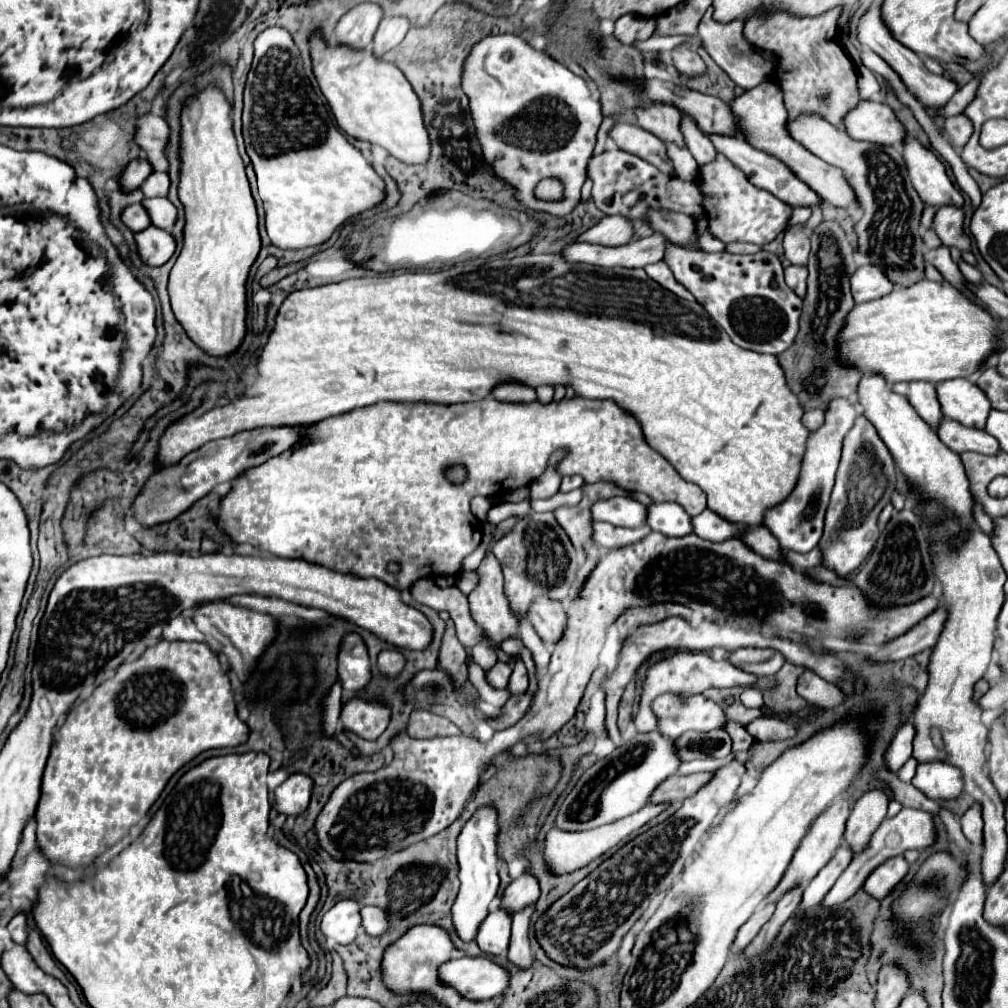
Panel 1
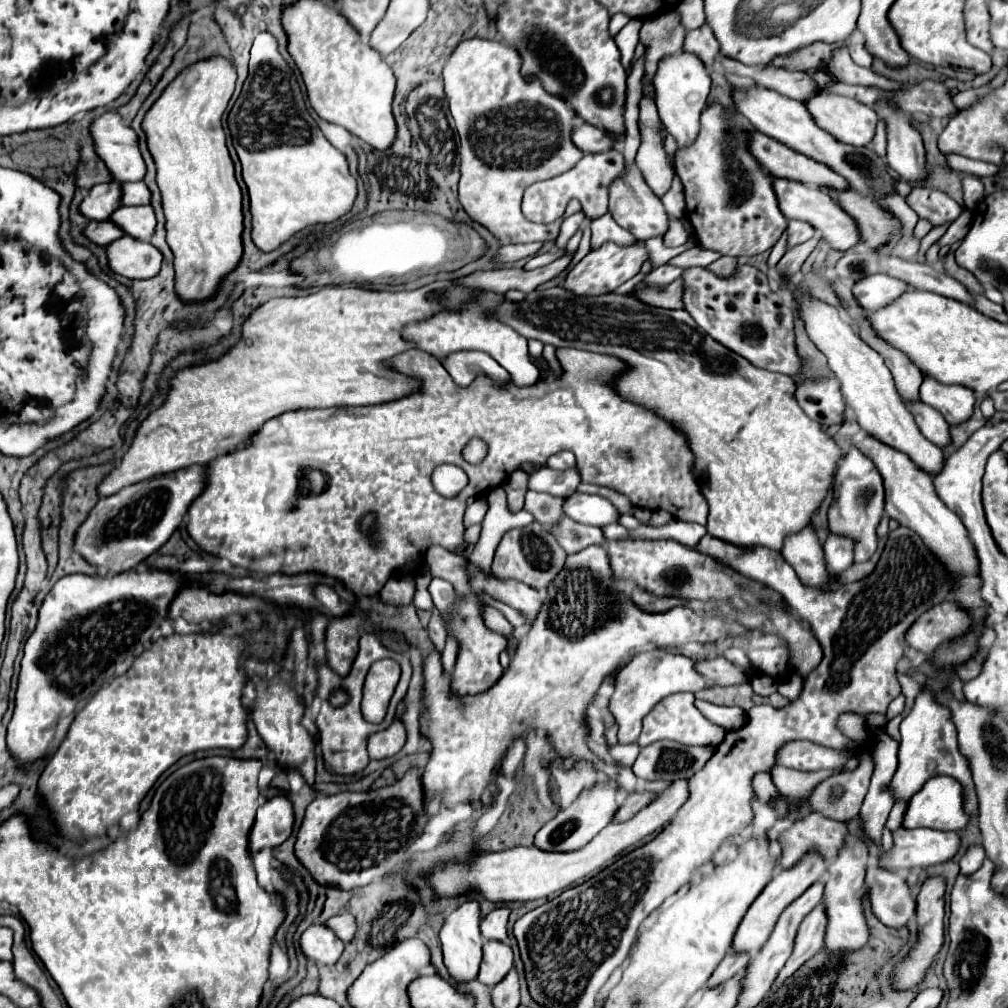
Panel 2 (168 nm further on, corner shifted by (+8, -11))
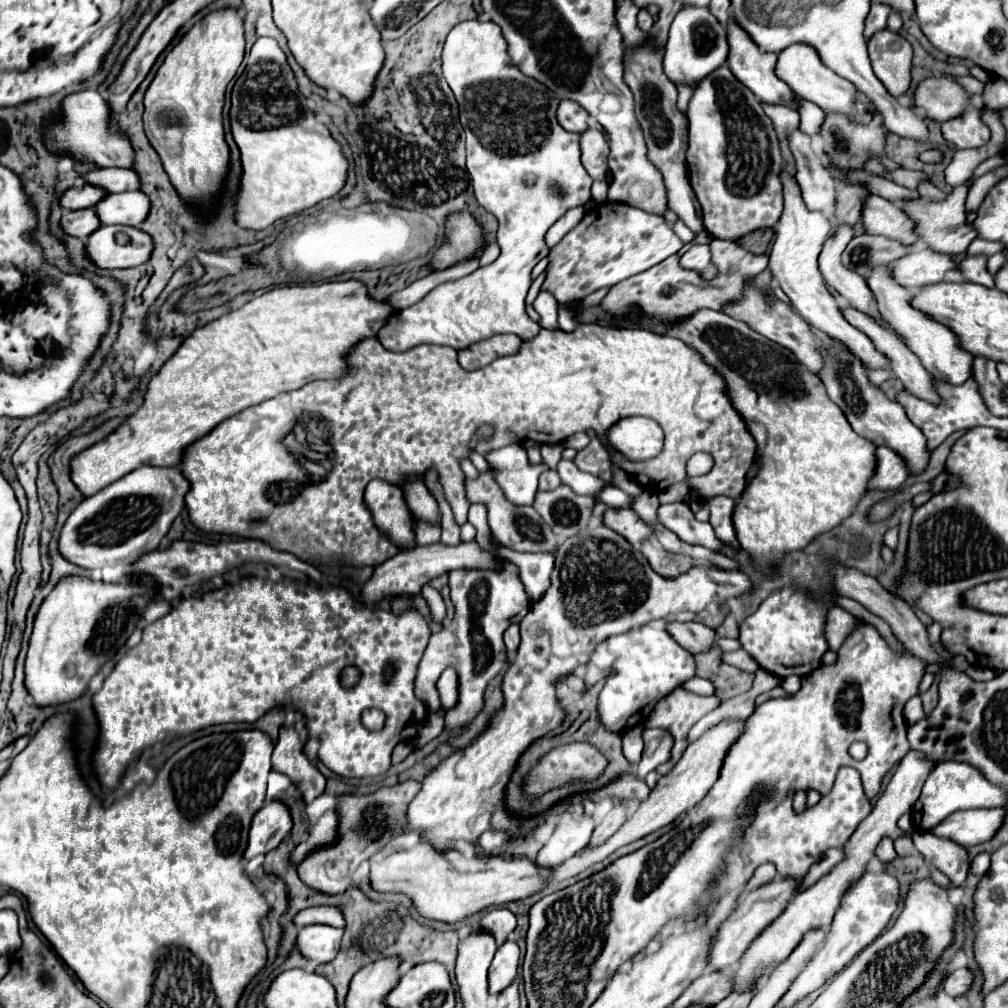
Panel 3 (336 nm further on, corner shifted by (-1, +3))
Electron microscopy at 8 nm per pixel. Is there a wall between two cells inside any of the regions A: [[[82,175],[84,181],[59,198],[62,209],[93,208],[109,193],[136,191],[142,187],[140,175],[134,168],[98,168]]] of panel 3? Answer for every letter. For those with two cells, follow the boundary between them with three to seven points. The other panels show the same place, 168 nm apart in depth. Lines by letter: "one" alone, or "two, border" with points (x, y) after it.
A: two, border (84, 181), (104, 187), (109, 192)

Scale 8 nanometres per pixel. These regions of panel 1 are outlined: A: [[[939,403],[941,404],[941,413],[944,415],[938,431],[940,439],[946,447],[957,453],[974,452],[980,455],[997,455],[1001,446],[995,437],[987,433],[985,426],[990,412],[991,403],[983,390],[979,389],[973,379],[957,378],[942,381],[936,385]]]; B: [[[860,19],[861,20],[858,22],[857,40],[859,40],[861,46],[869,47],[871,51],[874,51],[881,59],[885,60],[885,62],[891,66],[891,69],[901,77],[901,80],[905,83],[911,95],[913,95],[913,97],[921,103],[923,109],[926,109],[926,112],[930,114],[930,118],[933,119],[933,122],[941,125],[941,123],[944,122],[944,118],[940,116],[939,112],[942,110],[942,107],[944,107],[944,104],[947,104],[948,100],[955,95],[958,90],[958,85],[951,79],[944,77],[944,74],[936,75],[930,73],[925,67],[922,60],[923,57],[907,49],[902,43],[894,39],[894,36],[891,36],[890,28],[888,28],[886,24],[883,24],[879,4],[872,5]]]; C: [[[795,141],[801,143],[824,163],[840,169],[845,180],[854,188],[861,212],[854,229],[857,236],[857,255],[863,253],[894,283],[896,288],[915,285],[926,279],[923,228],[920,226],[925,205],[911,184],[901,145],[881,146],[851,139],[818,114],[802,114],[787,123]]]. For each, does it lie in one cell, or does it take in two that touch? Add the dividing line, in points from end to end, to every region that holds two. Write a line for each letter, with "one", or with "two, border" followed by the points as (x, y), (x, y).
A: two, border (944, 418), (951, 418), (964, 426), (984, 430)
B: one
C: one

